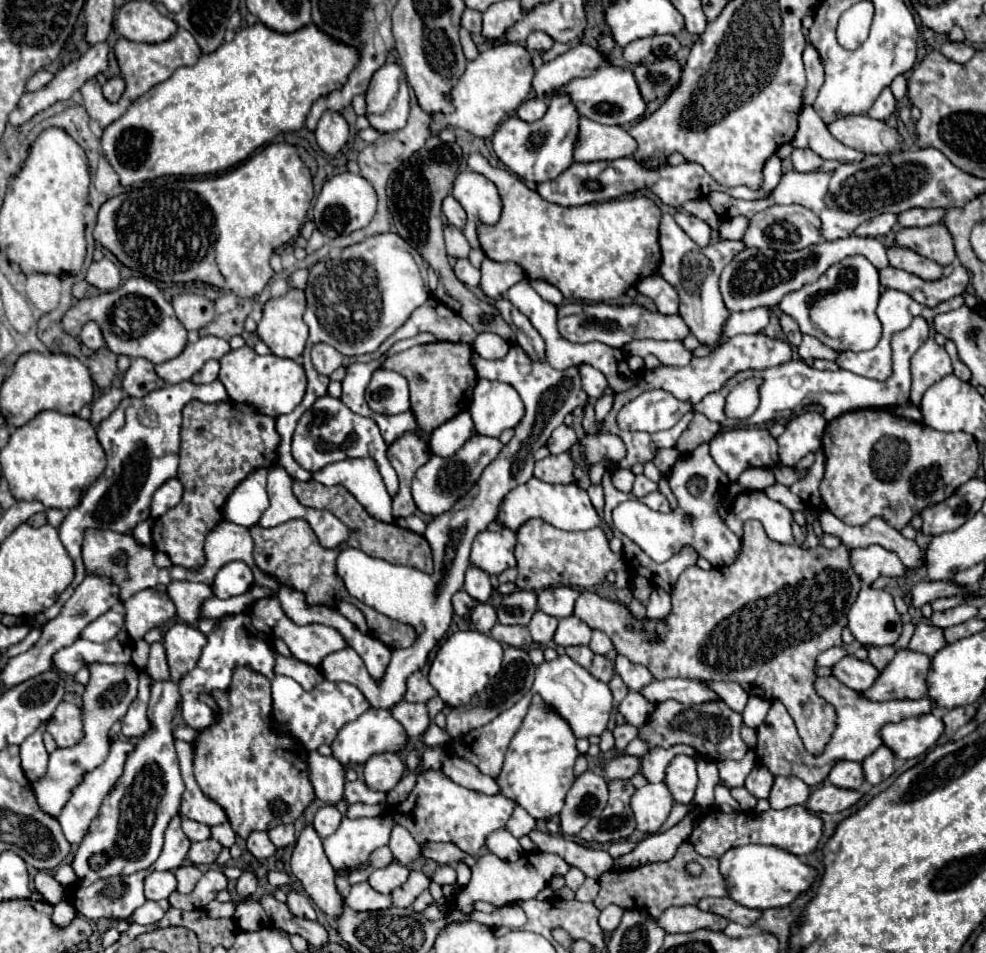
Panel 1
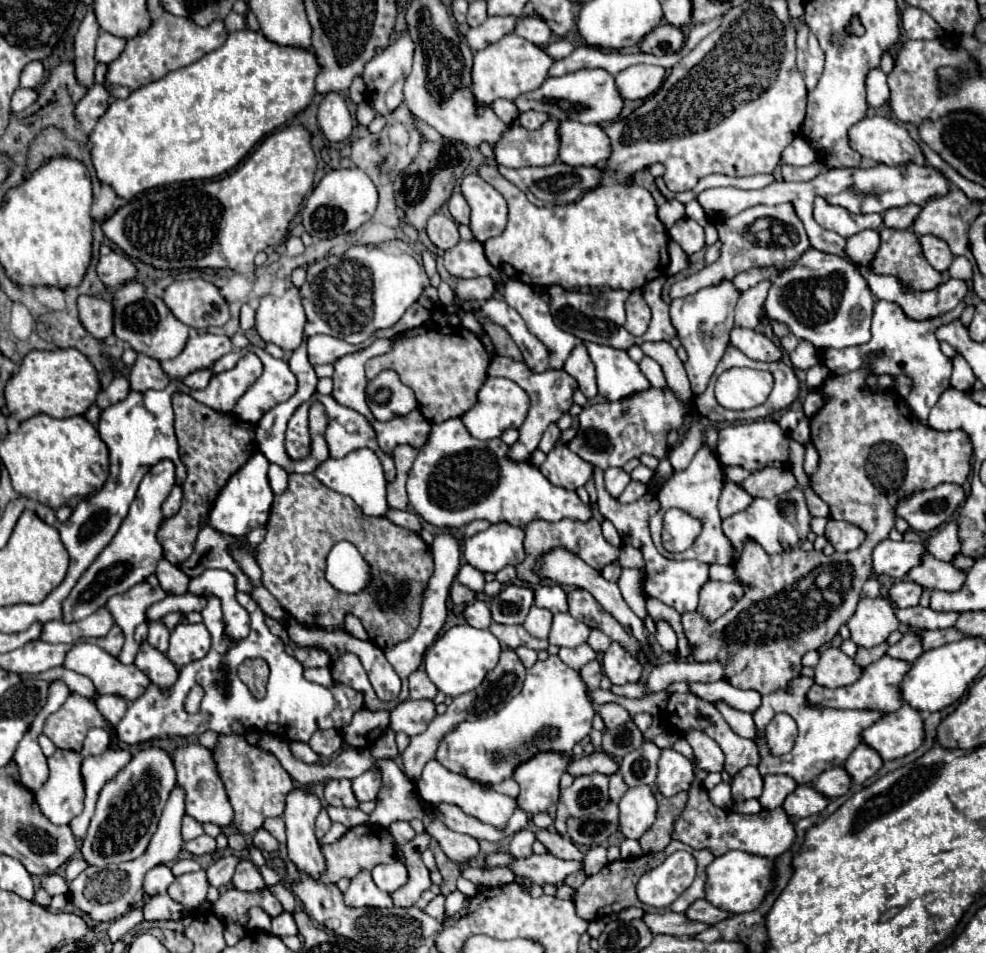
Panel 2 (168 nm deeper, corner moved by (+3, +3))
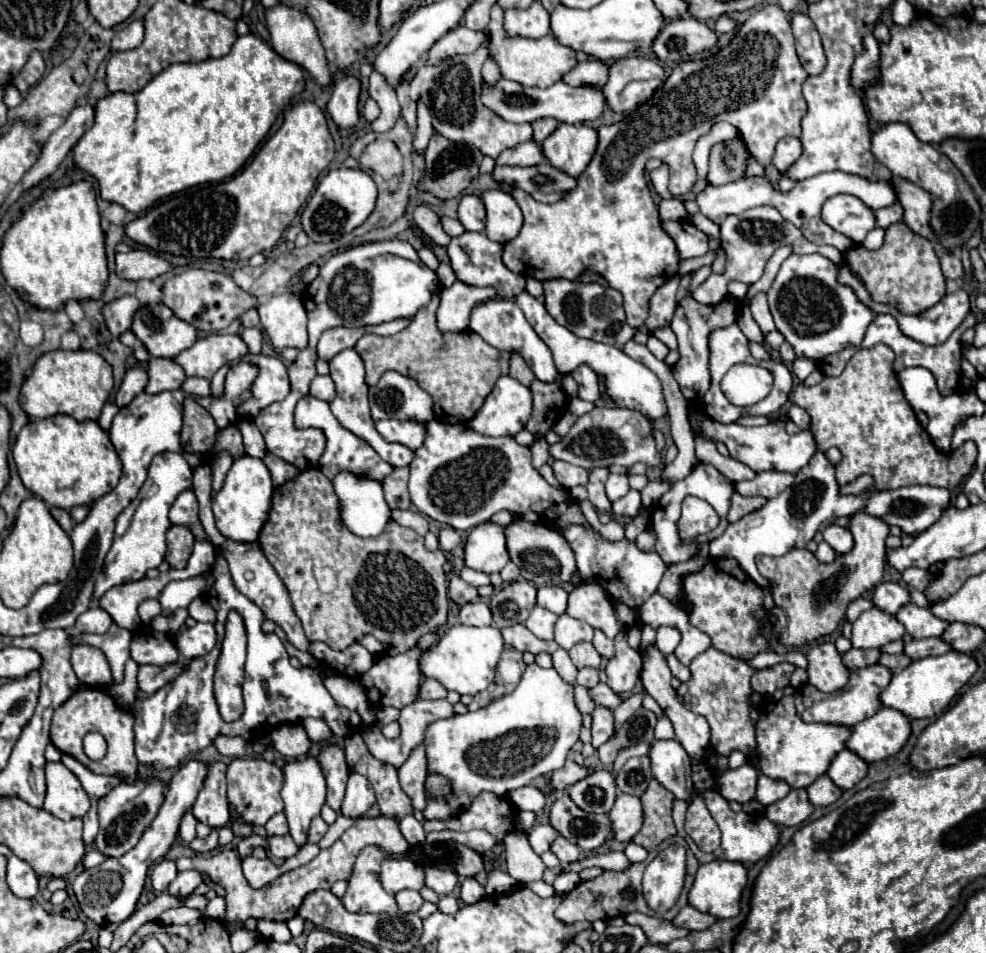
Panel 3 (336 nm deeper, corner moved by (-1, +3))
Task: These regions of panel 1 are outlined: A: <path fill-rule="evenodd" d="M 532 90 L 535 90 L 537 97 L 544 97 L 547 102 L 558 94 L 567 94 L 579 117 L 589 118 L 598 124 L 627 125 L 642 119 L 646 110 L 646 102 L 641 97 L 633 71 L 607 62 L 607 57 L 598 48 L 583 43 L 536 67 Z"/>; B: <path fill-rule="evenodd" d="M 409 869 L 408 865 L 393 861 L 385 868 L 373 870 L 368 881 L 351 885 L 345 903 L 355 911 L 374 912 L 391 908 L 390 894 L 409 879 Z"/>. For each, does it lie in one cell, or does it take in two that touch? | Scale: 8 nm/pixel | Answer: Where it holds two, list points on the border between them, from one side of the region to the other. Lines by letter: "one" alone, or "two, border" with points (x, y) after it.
A: two, border (606, 62), (592, 73), (571, 79), (563, 85), (549, 90), (544, 96)
B: two, border (368, 880), (375, 889), (389, 895)

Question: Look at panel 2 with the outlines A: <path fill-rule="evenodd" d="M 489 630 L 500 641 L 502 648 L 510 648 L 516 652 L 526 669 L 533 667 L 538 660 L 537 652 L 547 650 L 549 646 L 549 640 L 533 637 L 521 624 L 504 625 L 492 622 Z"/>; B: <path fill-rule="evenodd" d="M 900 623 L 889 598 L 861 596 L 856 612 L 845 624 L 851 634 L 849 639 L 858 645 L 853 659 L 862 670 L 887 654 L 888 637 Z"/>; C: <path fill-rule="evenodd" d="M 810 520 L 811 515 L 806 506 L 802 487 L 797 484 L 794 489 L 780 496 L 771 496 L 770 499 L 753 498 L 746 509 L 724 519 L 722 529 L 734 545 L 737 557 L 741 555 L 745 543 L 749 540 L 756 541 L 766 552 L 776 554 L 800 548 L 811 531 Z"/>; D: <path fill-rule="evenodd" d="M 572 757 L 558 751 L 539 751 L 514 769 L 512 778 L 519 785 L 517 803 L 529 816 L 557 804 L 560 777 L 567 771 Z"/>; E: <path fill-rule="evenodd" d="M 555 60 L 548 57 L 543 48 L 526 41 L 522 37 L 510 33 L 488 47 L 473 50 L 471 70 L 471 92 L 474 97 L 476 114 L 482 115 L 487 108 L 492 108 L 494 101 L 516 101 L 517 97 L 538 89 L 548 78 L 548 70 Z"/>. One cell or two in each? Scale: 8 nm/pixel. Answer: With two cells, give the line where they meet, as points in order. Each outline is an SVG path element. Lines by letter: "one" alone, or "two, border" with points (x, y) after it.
A: two, border (512, 649), (524, 645), (537, 651)
B: two, border (886, 642), (880, 642), (869, 647), (858, 646)
C: one
D: one
E: one

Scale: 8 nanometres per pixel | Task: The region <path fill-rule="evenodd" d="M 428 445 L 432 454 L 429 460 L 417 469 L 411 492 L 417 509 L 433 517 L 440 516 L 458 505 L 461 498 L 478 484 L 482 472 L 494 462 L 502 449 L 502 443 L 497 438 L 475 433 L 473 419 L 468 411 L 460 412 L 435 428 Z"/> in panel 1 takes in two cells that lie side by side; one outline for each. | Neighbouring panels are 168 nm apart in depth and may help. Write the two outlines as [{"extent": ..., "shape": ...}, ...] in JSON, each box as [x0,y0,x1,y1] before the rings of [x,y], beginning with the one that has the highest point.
[{"extent":[428,412,475,457],"shape":[[[460,412],[433,430],[431,440],[428,442],[430,452],[441,457],[453,456],[474,435],[475,428],[470,412]]]},{"extent":[411,433,502,517],"shape":[[[475,433],[453,456],[441,457],[431,454],[429,460],[417,469],[412,480],[411,492],[417,509],[433,517],[453,509],[461,498],[478,484],[482,472],[494,462],[501,449],[502,443],[497,438]]]}]

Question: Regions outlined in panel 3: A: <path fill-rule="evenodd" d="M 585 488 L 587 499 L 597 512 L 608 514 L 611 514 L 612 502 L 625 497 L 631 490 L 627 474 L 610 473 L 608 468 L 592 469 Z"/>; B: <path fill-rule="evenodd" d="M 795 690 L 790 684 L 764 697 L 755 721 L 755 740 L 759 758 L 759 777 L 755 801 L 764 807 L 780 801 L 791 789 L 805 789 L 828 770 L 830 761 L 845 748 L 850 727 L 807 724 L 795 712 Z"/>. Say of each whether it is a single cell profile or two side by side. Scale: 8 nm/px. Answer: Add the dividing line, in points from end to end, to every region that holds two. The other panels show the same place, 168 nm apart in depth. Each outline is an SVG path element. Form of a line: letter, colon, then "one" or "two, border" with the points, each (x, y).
A: two, border (609, 472), (604, 483), (604, 489), (605, 495), (611, 502)
B: two, border (760, 773), (771, 778), (781, 779), (791, 788)

